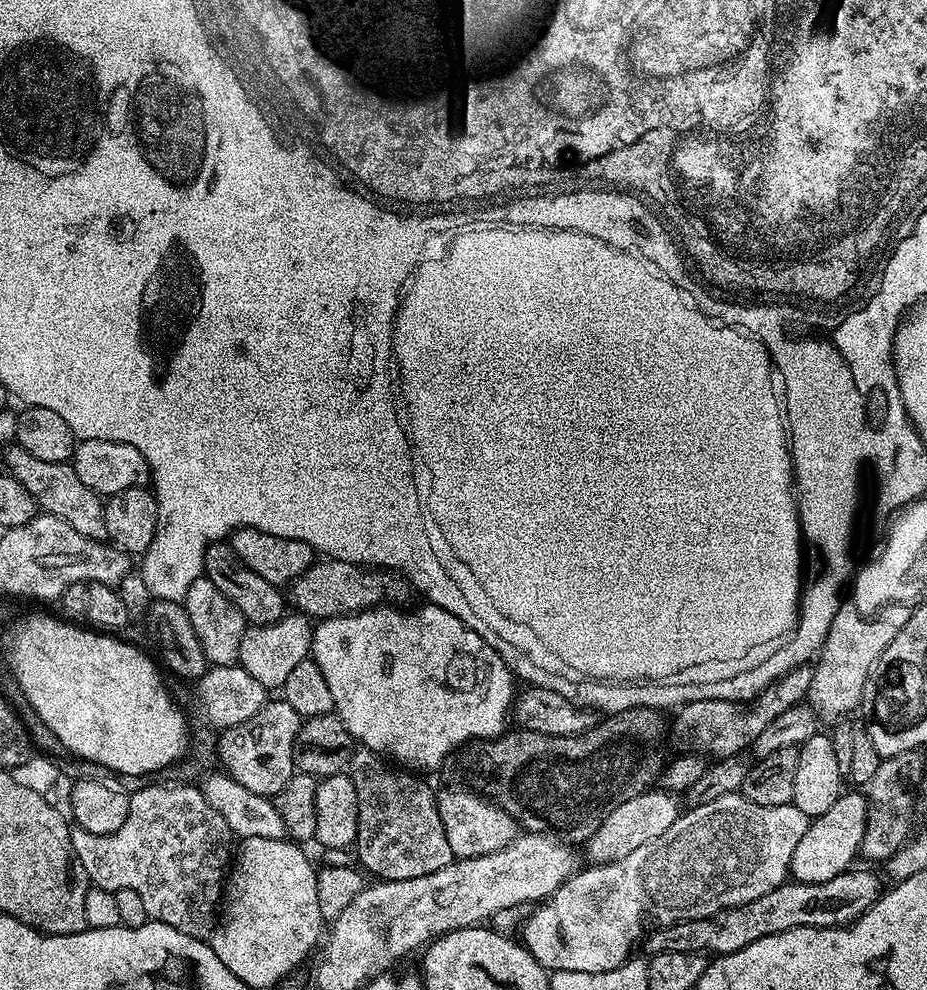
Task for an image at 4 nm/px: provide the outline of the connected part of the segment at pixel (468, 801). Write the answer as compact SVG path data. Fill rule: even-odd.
M456 786L453 792L440 792L436 797L436 804L438 814L441 815L441 822L445 826L446 839L449 842L450 850L453 851L456 858L469 860L475 856L489 856L499 848L505 848L505 846L511 844L518 835L518 825L509 812L503 812L499 806L484 799L477 792Z

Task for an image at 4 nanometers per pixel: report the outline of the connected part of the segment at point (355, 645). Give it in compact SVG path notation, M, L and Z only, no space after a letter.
M424 602L421 605L421 608L416 608L413 612L400 612L404 610L396 606L377 606L350 616L332 616L328 620L320 620L312 633L310 653L311 659L316 661L318 670L322 670L327 684L330 685L330 694L334 697L335 715L340 717L340 721L346 726L353 741L357 745L379 753L380 756L397 765L407 766L412 770L436 768L448 755L449 759L457 749L473 740L503 736L506 731L504 723L510 720L510 713L514 708L514 697L518 692L517 681L514 679L512 669L477 632L467 628L458 617L442 610L436 604Z

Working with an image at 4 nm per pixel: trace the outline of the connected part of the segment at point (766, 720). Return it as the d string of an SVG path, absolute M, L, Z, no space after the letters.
M800 666L789 667L779 680L769 684L754 700L695 700L683 705L675 713L676 721L673 724L671 721L671 739L673 736L678 743L685 744L685 749L701 753L713 761L741 755L745 750L751 749L754 738L758 738L758 734L762 734L762 730L766 730L766 726L774 722L774 718L786 714L786 710L807 697L812 681L812 668L796 667Z

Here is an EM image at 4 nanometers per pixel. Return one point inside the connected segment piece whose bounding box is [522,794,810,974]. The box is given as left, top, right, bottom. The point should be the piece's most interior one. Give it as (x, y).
(725, 853)

